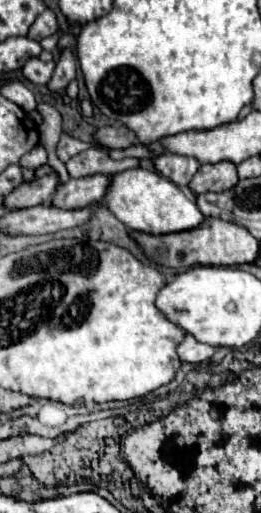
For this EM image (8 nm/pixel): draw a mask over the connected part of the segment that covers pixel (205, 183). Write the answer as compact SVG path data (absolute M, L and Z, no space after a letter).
M219 162L219 164L203 164L199 172L189 182L189 190L193 194L205 194L205 192L223 192L237 184L237 172L235 164L231 162Z

